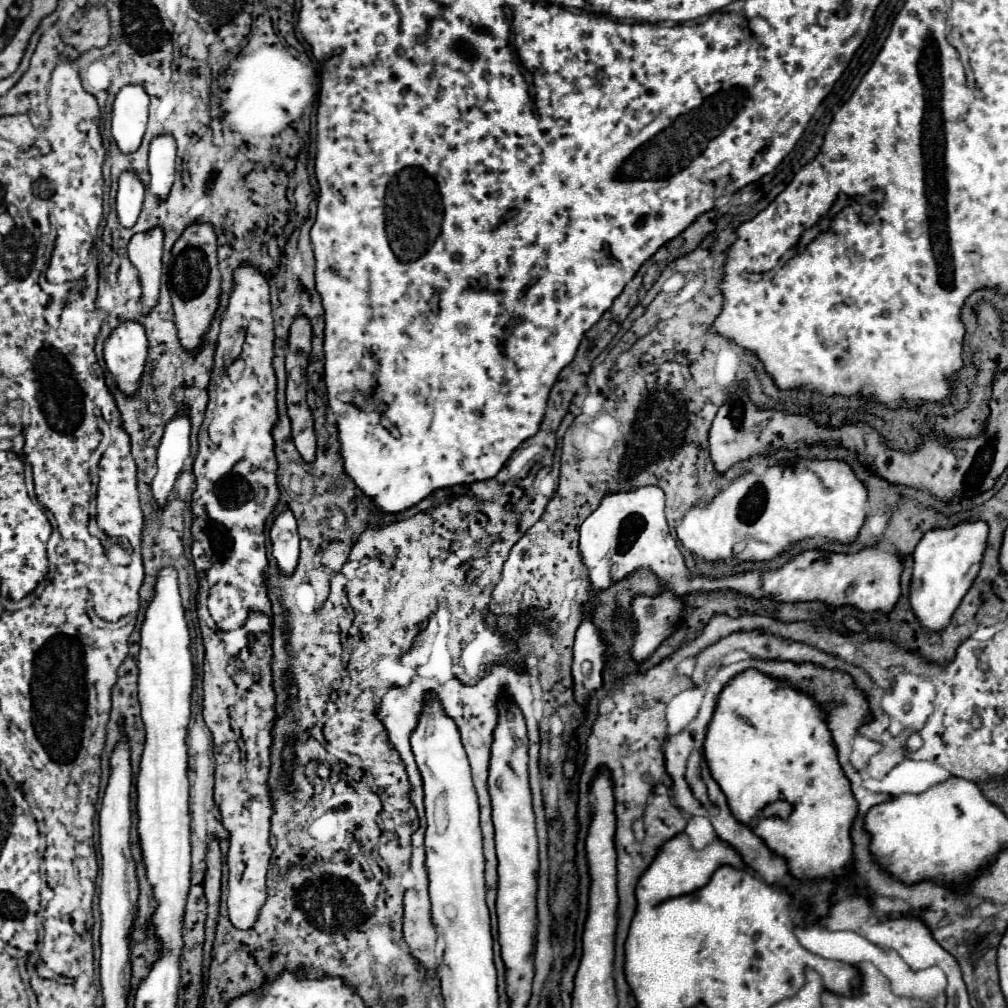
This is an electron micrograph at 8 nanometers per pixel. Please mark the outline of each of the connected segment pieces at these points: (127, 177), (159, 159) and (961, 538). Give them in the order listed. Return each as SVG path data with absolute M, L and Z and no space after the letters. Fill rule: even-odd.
M122 171L118 177L118 195L116 195L116 209L118 219L124 227L132 227L138 219L144 201L144 185L134 171Z
M170 133L156 135L150 143L150 191L156 197L166 197L174 183L174 159L176 159L176 143Z
M984 519L964 521L954 527L938 527L924 533L914 551L914 573L910 585L912 611L926 631L944 629L952 613L978 575L988 541L988 523Z

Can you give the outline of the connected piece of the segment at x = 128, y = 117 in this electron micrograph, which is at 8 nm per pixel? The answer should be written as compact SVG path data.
M126 85L114 99L112 137L122 153L138 149L148 123L150 97L142 85Z

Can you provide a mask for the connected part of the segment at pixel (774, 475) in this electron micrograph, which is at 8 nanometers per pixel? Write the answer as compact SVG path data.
M802 457L796 467L768 467L764 473L748 471L736 477L710 503L692 507L680 519L676 537L702 559L764 561L806 537L822 535L840 543L854 541L866 517L866 501L868 489L846 461Z

